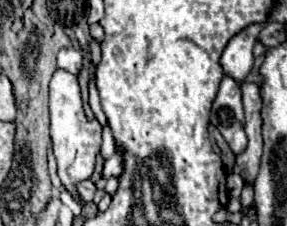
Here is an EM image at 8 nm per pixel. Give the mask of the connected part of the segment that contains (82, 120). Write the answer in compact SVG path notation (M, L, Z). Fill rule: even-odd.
M57 68L49 82L49 90L51 90L51 98L49 98L51 140L53 140L53 152L57 158L59 178L65 184L65 188L73 194L73 198L83 204L83 200L79 198L79 194L75 190L75 184L81 180L87 180L93 174L95 156L99 154L99 148L101 148L101 126L97 120L89 122L83 112L79 82L77 82L75 74Z

